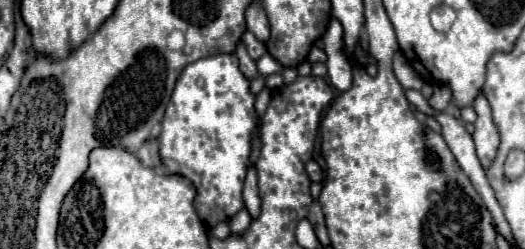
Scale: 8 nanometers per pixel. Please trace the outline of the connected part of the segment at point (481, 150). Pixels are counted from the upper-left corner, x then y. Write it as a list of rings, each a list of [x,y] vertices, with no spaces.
[[[478,95],[474,101],[474,109],[478,113],[478,119],[474,123],[476,131],[474,131],[474,143],[476,143],[476,155],[482,163],[484,169],[492,167],[492,161],[496,159],[498,153],[498,145],[500,145],[500,135],[498,129],[492,123],[492,113],[490,113],[490,105],[486,101],[484,95]]]

